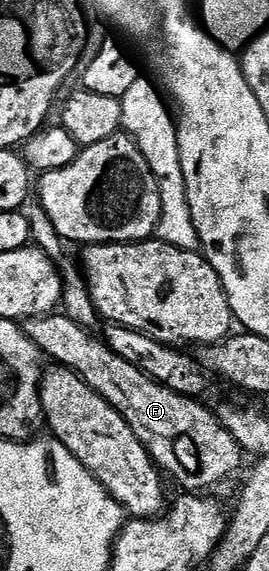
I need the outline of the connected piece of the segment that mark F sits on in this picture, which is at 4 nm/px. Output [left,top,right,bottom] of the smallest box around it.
[23,312,242,491]

